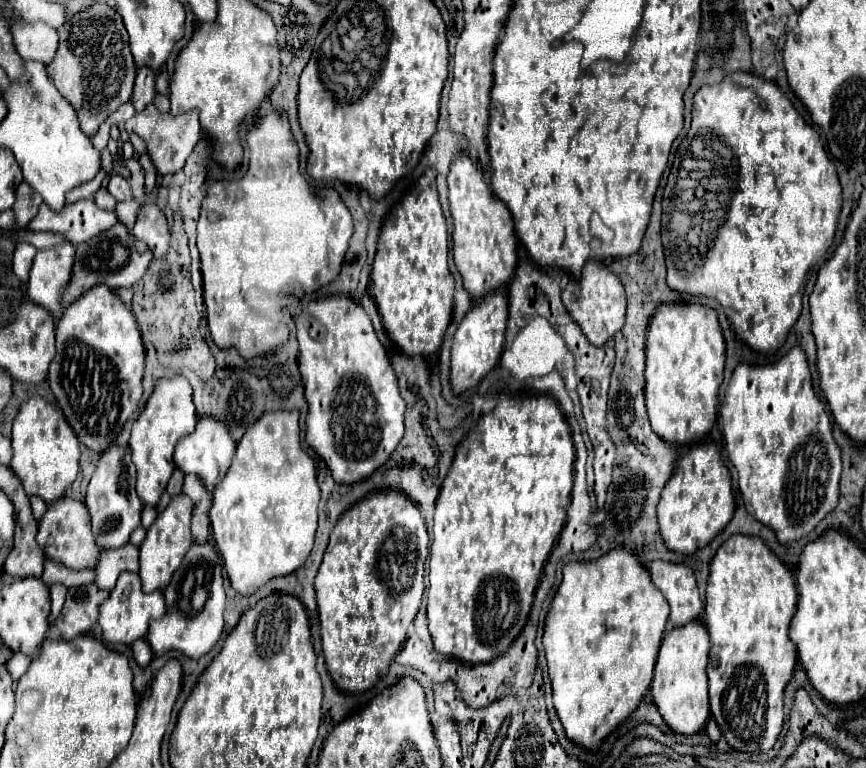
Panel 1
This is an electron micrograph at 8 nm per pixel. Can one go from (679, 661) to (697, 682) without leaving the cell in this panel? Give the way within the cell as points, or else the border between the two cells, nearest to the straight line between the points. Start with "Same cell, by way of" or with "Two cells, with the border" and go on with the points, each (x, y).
Same cell, by way of (698, 679)

